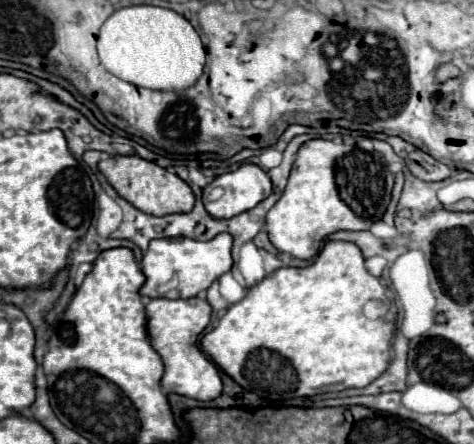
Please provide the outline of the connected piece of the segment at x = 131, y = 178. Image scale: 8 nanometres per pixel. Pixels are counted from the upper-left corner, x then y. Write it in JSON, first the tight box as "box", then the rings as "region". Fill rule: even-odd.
{"box":[99,155,195,217],"region":[[[113,155],[109,159],[99,161],[99,171],[107,177],[109,185],[133,207],[137,207],[143,213],[163,217],[163,215],[173,215],[173,213],[189,213],[195,205],[193,191],[189,185],[179,179],[175,173],[159,167],[157,163],[145,161],[137,155]]]}

